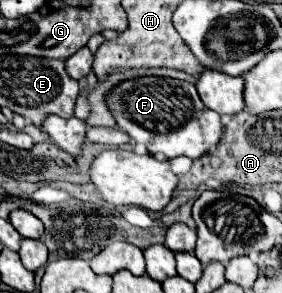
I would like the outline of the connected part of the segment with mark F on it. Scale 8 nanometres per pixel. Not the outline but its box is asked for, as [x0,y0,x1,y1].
[105,76,223,160]

